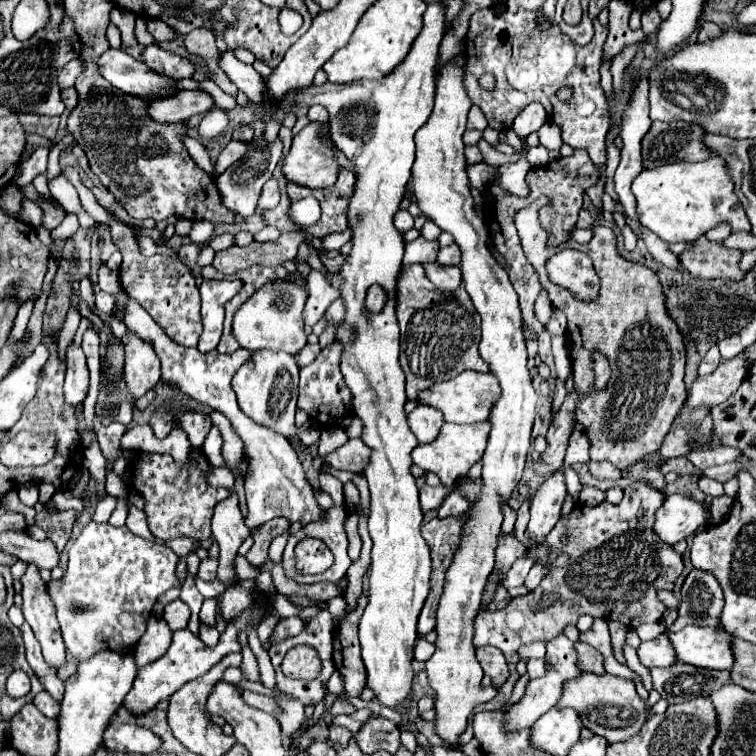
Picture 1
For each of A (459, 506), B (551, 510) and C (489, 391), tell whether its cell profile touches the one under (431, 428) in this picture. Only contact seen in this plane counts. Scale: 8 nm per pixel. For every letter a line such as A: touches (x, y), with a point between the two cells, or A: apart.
A: apart
B: apart
C: touches (434, 408)

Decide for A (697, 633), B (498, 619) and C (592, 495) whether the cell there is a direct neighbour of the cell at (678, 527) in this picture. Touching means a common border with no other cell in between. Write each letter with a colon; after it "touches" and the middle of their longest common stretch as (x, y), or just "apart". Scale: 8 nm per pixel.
A: apart
B: touches (653, 523)
C: apart

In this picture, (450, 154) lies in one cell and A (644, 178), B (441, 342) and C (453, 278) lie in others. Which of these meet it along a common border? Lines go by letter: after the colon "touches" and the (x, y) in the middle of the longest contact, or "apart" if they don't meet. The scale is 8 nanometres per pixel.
A: apart
B: touches (480, 326)
C: touches (460, 274)

